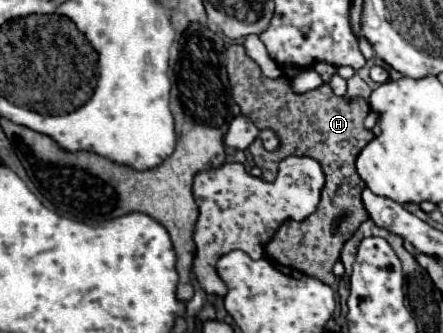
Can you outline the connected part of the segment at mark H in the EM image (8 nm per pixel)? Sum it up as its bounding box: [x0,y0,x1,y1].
[227,44,373,284]

